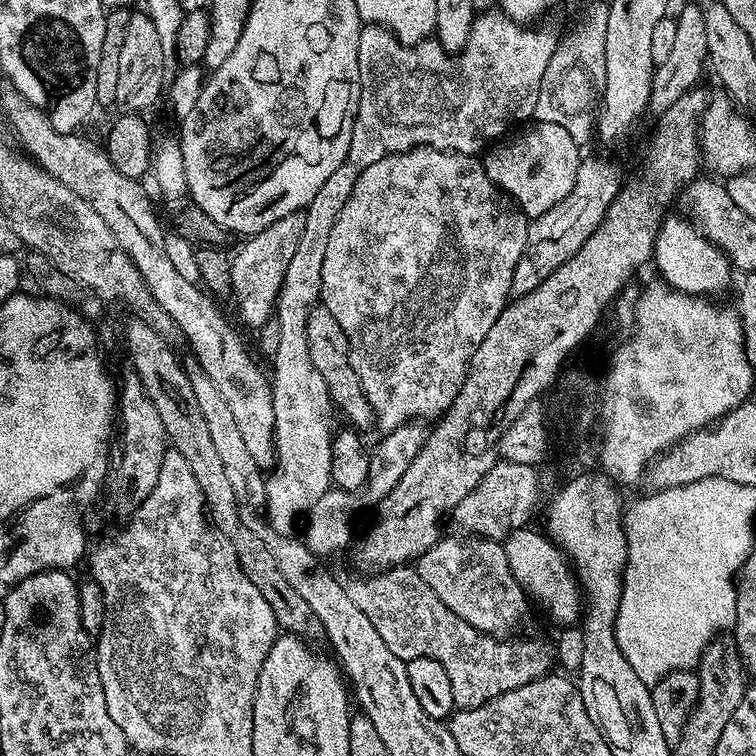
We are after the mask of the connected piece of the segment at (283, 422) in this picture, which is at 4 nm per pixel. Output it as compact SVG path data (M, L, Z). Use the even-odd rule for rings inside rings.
M481 11L472 24L470 38L464 49L449 54L435 38L422 40L419 44L404 44L379 24L361 27L358 38L360 101L350 134L350 150L346 150L342 166L338 166L338 170L334 170L334 174L322 182L322 190L318 190L307 208L303 209L302 238L298 241L298 250L294 250L294 258L290 258L290 266L286 269L286 278L280 287L280 297L277 298L274 309L276 349L272 352L270 383L274 404L276 463L265 479L265 502L266 521L277 534L295 537L312 504L318 502L318 498L322 498L322 494L333 487L334 432L333 429L328 429L330 401L326 382L322 382L322 374L318 374L318 370L314 370L314 362L310 362L306 318L310 309L317 307L320 299L322 258L326 258L326 242L330 242L330 230L334 230L334 222L338 222L338 214L342 214L342 206L346 206L350 190L354 190L354 182L362 178L362 170L366 170L366 166L374 166L374 162L382 162L382 158L393 156L395 152L409 152L412 148L425 147L471 156L499 141L511 124L516 124L519 120L531 121L547 63L558 45L558 37L554 33L547 32L544 28L532 28L536 27L518 24L505 12Z

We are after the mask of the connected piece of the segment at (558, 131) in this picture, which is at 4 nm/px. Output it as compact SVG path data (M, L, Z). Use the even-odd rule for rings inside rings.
M536 122L528 127L532 126L518 133L513 140L505 139L489 147L482 156L490 182L497 184L529 218L546 214L546 210L558 206L558 202L562 202L562 198L574 190L582 159L581 145L576 144L570 138L569 131L562 126L551 122Z

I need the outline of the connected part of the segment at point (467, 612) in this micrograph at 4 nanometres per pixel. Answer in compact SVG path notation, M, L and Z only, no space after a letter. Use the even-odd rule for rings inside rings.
M441 537L434 546L416 557L416 573L446 607L478 631L501 638L515 633L512 631L523 618L530 600L514 574L510 574L510 562L506 562L503 543L484 537L457 537Z

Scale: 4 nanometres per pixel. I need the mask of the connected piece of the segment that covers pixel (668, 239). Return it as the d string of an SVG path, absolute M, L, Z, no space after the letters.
M665 215L656 233L654 265L660 271L657 272L659 279L676 292L684 292L688 296L715 297L715 292L722 291L731 282L734 269L728 263L728 257L700 233L691 219L680 216Z

